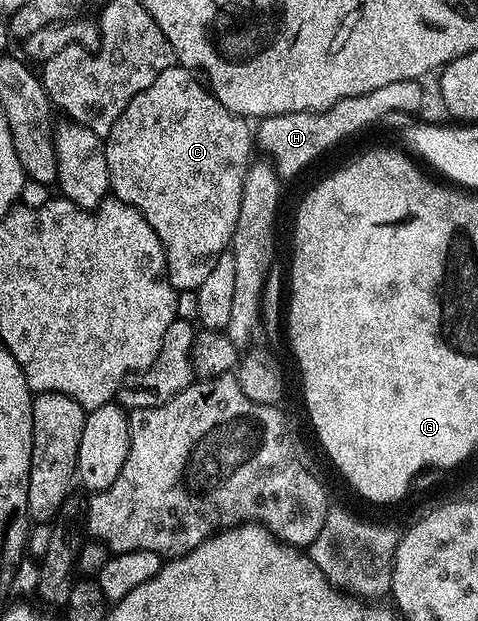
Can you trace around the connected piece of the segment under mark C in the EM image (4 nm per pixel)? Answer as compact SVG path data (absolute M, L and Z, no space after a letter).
M174 66L163 70L147 90L139 90L127 102L123 114L104 137L112 195L147 218L165 251L165 275L178 293L192 293L203 286L211 266L232 245L239 202L243 202L243 182L251 163L249 151L255 148L249 124L246 117L237 116L216 100L190 69Z

